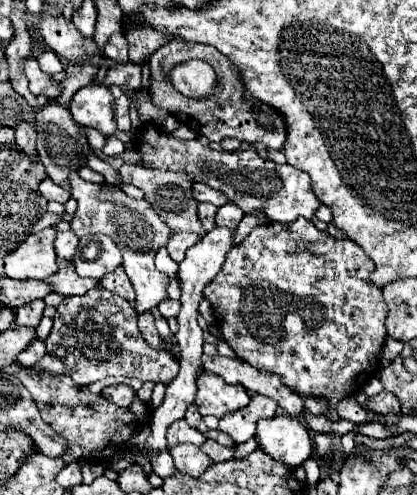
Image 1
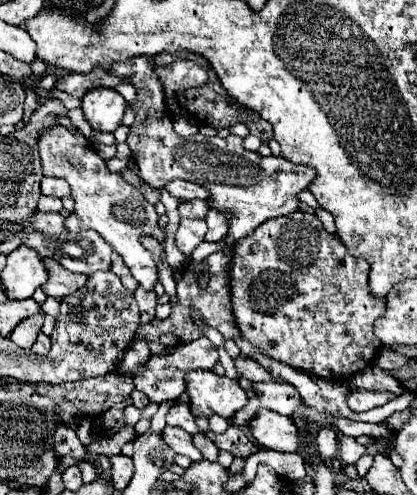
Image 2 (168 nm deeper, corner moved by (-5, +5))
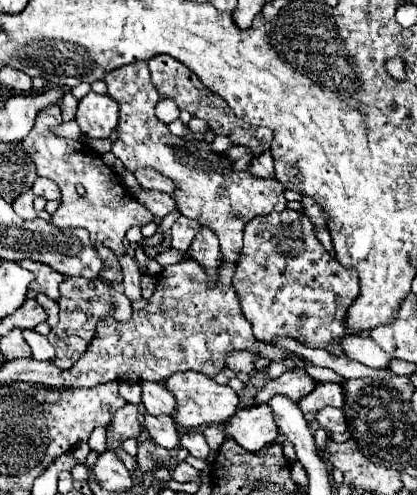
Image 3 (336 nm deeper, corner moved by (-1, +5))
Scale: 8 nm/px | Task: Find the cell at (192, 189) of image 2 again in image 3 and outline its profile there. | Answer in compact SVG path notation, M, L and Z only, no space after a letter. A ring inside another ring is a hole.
M139 170L139 174L135 174L135 178L147 190L157 190L157 192L173 194L175 188L177 188L175 182L171 182L171 178L163 178L161 174L155 174L155 170Z

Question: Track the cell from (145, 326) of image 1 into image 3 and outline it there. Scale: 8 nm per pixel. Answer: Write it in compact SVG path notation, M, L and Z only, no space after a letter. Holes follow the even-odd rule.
M121 258L121 268L123 268L123 294L131 300L137 302L141 300L141 272L137 264L131 258Z

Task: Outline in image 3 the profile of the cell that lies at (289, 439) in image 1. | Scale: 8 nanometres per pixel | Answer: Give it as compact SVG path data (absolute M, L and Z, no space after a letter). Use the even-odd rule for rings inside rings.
M259 404L237 410L227 422L227 436L231 436L245 450L257 452L279 438L279 428L271 408L267 404Z

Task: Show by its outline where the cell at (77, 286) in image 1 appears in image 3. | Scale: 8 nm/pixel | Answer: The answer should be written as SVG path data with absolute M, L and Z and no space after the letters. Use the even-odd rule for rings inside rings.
M21 260L19 264L23 264L27 270L31 270L35 274L35 282L29 286L35 292L43 292L53 300L59 300L59 284L65 280L65 276L57 270L53 270L47 264L35 262L35 260Z

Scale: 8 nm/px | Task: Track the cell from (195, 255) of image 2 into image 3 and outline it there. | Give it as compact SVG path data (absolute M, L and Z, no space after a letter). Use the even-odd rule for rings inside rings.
M171 248L171 250L163 252L163 254L159 254L159 256L157 256L157 262L159 262L161 266L167 266L167 264L179 264L179 262L183 262L183 260L187 260L187 258L189 258L187 252L177 252L175 248Z

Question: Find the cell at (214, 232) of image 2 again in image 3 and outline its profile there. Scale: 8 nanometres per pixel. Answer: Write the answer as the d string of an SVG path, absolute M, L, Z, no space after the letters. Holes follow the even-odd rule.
M201 226L199 234L195 236L193 244L189 246L189 256L197 262L201 262L209 276L211 276L211 282L215 282L215 276L217 276L217 262L221 260L221 252L219 252L219 240L215 236L213 230L209 230L207 226Z

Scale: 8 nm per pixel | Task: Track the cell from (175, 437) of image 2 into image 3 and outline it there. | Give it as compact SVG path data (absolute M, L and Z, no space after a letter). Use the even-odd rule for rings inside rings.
M145 416L145 426L149 430L149 436L159 442L159 446L173 450L179 446L179 432L177 424L171 416Z

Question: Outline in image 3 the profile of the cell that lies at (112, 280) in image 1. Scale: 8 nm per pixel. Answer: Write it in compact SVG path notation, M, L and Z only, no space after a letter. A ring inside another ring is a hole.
M95 246L105 262L103 266L103 274L101 278L111 282L111 284L121 284L123 282L123 274L121 274L121 266L119 266L119 258L115 258L115 254L111 254L111 250L107 250L107 246Z

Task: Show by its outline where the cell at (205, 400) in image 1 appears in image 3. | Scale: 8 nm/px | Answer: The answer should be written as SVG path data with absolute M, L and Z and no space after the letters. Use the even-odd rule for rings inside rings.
M179 372L167 378L167 390L175 396L177 400L177 410L175 410L175 422L183 428L199 428L199 426L209 426L209 424L221 424L227 422L235 412L237 412L237 392L229 386L217 384L213 378L201 374L201 372Z

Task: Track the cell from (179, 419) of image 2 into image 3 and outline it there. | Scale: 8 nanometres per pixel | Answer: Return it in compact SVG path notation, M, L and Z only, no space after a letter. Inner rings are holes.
M141 382L141 386L143 386L143 404L151 416L175 414L175 406L177 406L175 398L165 386L161 386L159 382Z

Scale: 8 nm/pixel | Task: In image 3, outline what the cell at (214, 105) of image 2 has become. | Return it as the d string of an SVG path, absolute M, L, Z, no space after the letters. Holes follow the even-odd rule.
M155 56L149 60L149 70L151 70L151 80L157 86L161 98L169 98L179 106L179 110L187 110L191 116L203 118L215 130L215 134L231 136L231 140L235 144L249 146L255 154L261 154L271 146L273 132L269 128L245 128L241 124L241 120L233 114L233 110L227 106L227 102L223 98L219 98L217 94L213 94L211 90L207 90L203 86L203 82L185 64L177 62L171 56Z

